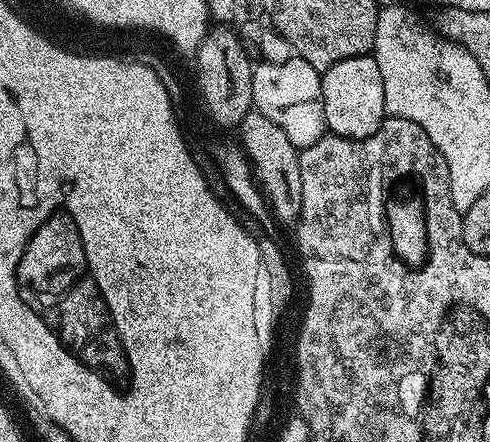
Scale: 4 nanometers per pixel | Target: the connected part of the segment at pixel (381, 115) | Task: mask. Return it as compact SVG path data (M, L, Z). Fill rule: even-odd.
M373 54L336 61L336 65L321 72L321 76L327 132L349 139L372 137L387 118L384 105L384 77L380 77L380 65L376 65Z

